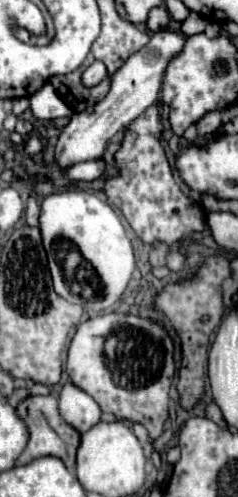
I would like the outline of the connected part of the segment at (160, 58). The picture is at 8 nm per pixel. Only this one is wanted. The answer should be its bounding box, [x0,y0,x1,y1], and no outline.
[55,30,185,168]

